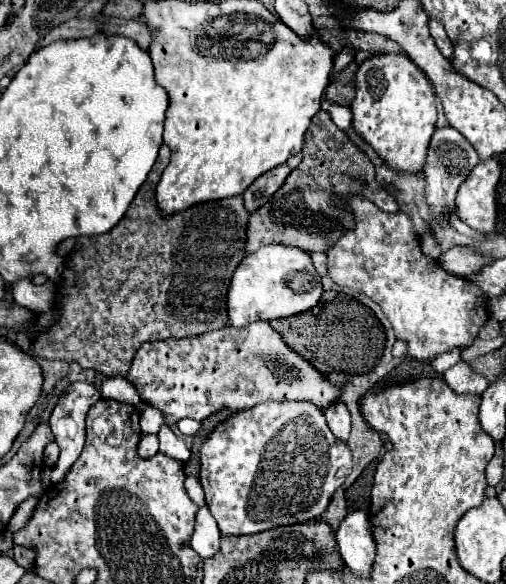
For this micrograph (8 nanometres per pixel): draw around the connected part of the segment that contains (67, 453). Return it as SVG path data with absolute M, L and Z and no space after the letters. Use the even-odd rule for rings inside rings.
M71 382L65 392L59 396L59 402L57 406L53 408L53 414L49 418L49 424L51 424L51 432L55 434L55 442L59 444L61 448L61 456L51 472L51 482L57 484L65 478L65 474L69 472L69 468L73 466L73 462L79 458L83 446L85 446L85 416L87 416L87 410L101 400L101 394L99 390L89 384L89 382Z

